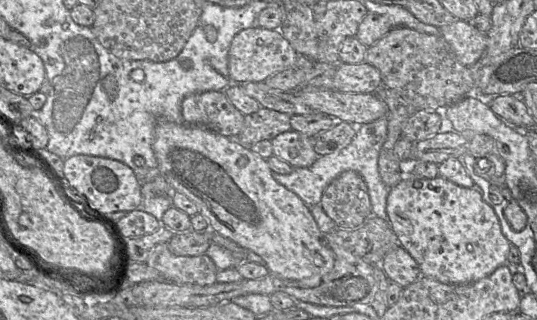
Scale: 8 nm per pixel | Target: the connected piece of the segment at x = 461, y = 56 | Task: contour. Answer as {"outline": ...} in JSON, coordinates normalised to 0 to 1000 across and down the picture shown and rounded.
{"outline":[[[847,63],[818,91],[847,181],[860,203],[875,209],[901,169],[907,106],[892,100],[870,66]]]}

